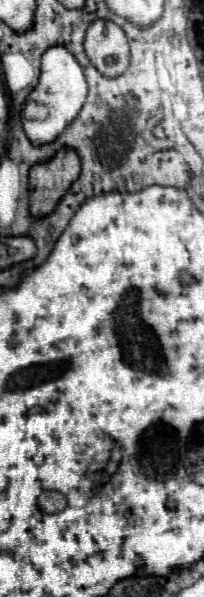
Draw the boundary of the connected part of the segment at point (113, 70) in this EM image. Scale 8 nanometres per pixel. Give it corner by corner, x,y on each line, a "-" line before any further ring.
95,20
85,32
85,52
103,76
119,76
129,66
129,42
121,26

